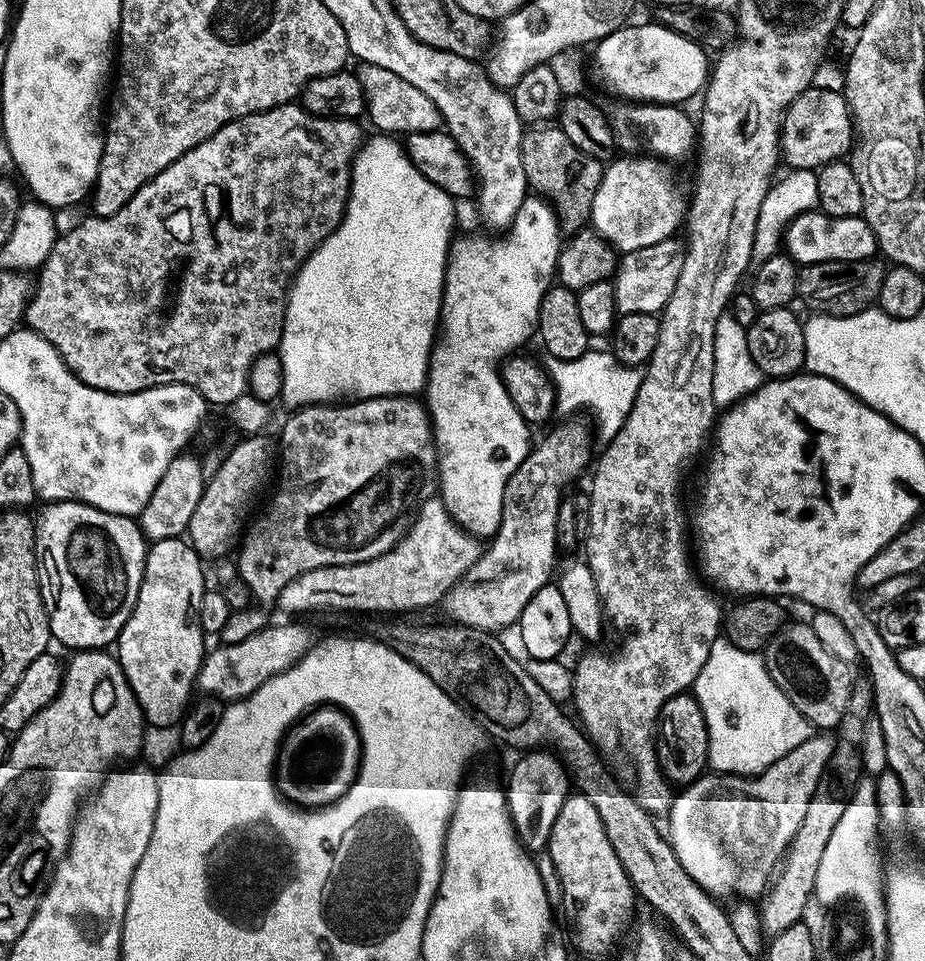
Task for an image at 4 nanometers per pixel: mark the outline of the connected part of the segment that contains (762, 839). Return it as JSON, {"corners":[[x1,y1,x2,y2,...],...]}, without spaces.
{"corners":[[813,734,809,736,806,742,802,742,802,746,790,750,790,754,778,758,778,762,774,762,765,772,757,775,702,774,697,780,693,780,691,784,681,787,675,793,672,806,666,813,666,819,668,819,668,832,666,828,666,836,671,843,674,854,678,854,678,862,682,862,682,870,686,870,686,874,690,874,690,878,694,878,694,882,698,882,700,888,705,888,707,892,717,898,736,896,732,898,743,898,745,901,752,902,757,898,763,897,764,893,768,891,768,885,774,879,774,873,780,867,780,862,784,858,784,851,790,846,794,834,798,834,798,826,802,826,802,818,806,818,806,806,810,806,810,798,822,778,824,767,828,765,832,757,832,751,836,749,836,740,828,736,831,735]]}

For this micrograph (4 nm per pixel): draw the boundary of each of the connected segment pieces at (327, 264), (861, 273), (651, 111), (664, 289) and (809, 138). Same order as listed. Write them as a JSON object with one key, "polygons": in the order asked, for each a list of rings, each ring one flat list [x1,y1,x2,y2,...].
{"polygons":[[[372,134,372,137,365,139,360,145,360,150,356,157,352,159,352,185,348,187,348,205,344,211,342,222,338,225,326,239,315,248,315,250,308,255,304,265,300,267,300,271,296,273,289,289,288,289,288,305,284,311,284,329,282,330,282,338,280,339,280,347,278,355,282,362,282,370,284,371,284,381,282,382,282,390,279,394,281,401,285,400,289,404,289,409,295,410,301,406,309,404,335,404,337,402,344,402,351,398,353,401,358,400,373,400,379,396,416,396,425,391,428,382,428,360,432,356,432,346,436,342,438,329,440,326,440,307,442,306,442,294,444,293,444,271,448,265,448,249,450,241,453,239,454,231,452,232,452,223,456,220,456,208,453,197,446,194,446,190,442,190,438,186,434,186,434,182,430,182,425,176,419,172,408,159,408,153,405,145,400,144,399,139,393,138,388,134]],[[876,258,806,264,800,268,796,294,799,303,802,302,809,308,809,313,822,316,853,316,865,312,879,301,885,271,885,265]],[[616,102,606,115,616,139,616,148,624,154,644,153,665,162,680,160,698,140,698,128,680,106,650,104,647,102]],[[680,238,663,240,654,246,642,246,642,250,623,253,619,257,614,283,614,298,617,313,641,312,659,314,663,312,674,286,678,283,678,274,682,274,685,241]],[[813,86,807,88,786,110,784,125,780,128,780,155,783,163,788,163,789,169,811,168,819,170,825,164,843,161,851,153,853,143,852,112,848,109,848,102,844,99,843,91,831,92,828,88]]]}

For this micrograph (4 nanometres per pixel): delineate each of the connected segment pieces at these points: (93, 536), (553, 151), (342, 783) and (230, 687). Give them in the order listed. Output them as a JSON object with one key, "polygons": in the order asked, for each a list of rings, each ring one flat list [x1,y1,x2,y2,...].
{"polygons":[[[58,500,45,508,35,525,40,593,48,612,48,631,71,650,107,649,115,645,134,610,144,573,146,537,135,519,115,516,76,500]],[[545,122,539,126,532,126,527,129,522,138,522,170,528,179,529,189,537,197,548,201,552,206,552,211,556,213,556,218,560,222,560,227,565,233,571,234,580,231,591,221,592,207,594,206,594,194,602,182,602,174,605,165,596,160,590,154,583,153,574,146,566,134,558,126]],[[312,700,312,704,304,704,304,708,280,728,280,736,276,736,276,744,272,744,272,760,268,760,268,784,272,784,272,776,276,776,276,784,292,796,292,800,280,800,280,804,294,808,300,816,316,816,319,812,332,812,336,804,344,804,344,800,352,796,352,788,364,780,364,764,368,764,368,740,364,740,360,716,356,716,348,704,340,704,340,700]],[[269,623,258,634,233,644,220,644,204,657,196,688,205,697,225,702,244,700,258,690,269,678,290,670,312,648,314,635,304,624]]]}

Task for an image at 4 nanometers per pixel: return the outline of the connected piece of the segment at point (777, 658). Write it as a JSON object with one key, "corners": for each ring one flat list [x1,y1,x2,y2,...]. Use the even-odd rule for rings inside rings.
{"corners":[[785,623,780,632,770,638,762,655,766,670,770,678,774,678,778,690,782,690,786,698,790,698,790,702,808,719,813,729,832,730,839,725,846,710,846,702,850,702,854,668,853,665,834,658,834,654,830,654,830,650,826,650,822,642,818,642,811,623]]}

